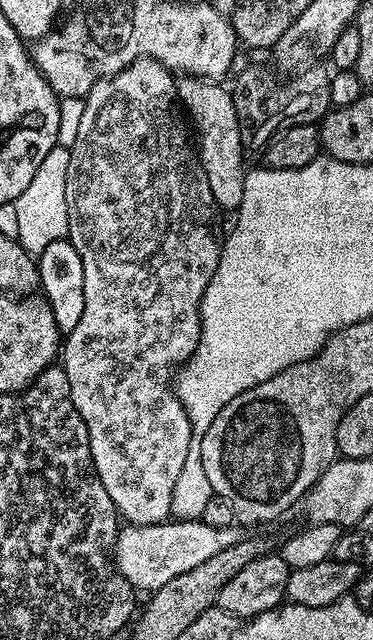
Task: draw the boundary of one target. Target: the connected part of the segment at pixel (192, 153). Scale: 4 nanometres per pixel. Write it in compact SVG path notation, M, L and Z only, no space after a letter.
M135 59L118 74L111 75L109 79L99 79L94 89L90 89L90 93L85 95L83 100L84 108L82 121L78 124L78 137L75 138L69 153L65 197L66 209L69 210L66 237L72 242L74 249L78 249L78 257L82 259L86 309L82 309L78 326L63 340L62 366L70 381L70 397L74 401L74 409L78 409L86 425L88 444L96 472L102 485L106 485L106 493L110 493L110 501L114 501L116 514L125 524L141 527L163 523L172 515L174 485L178 485L178 473L182 473L182 465L186 465L186 453L190 453L192 426L190 417L186 417L182 401L178 401L176 396L174 372L192 356L194 349L200 344L200 302L206 293L206 285L210 285L210 277L214 277L214 269L218 269L222 246L221 240L219 238L216 240L218 208L214 201L214 193L210 193L210 181L206 181L200 156L190 138L190 131L182 114L182 104L176 94L173 72L168 68L155 63L152 59Z

